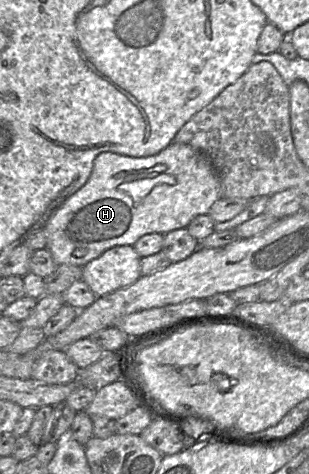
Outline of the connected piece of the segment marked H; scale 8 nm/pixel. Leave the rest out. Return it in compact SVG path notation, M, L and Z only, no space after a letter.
M172 142L160 152L145 157L132 157L114 152L102 152L93 161L87 182L67 198L50 216L44 226L46 248L54 262L83 267L115 246L131 245L151 233L166 233L187 228L198 215L208 214L212 205L222 197L218 173L212 161L190 145Z

